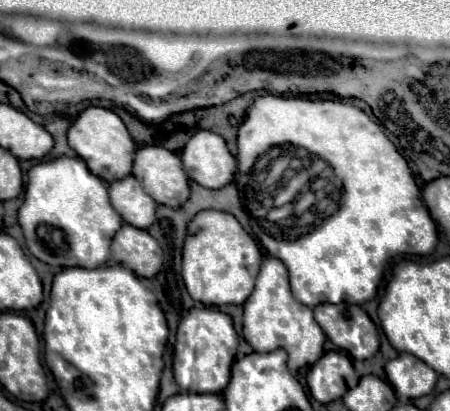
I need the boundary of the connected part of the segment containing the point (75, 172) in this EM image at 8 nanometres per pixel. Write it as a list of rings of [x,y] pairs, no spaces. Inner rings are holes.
[[[58,157],[38,163],[28,171],[28,187],[24,203],[18,209],[18,223],[24,231],[26,245],[36,259],[54,267],[96,269],[108,263],[110,243],[122,227],[122,217],[110,205],[106,183],[100,181],[100,177],[96,177],[94,173],[88,173],[88,167],[84,165],[84,161],[80,161],[80,157]]]

